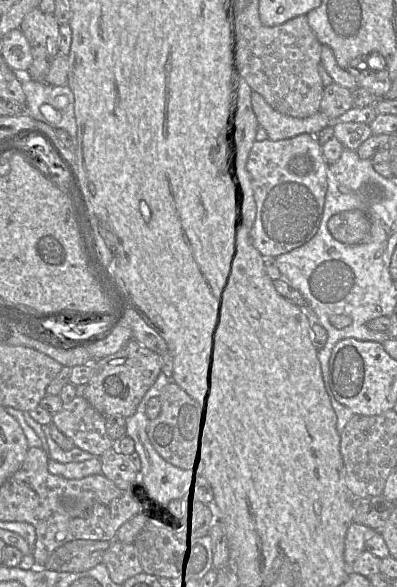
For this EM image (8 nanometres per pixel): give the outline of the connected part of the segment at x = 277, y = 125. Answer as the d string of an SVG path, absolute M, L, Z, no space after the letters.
M254 93L252 102L260 126L267 133L268 139L273 141L293 138L303 133L316 135L332 123L321 111L305 118L284 115L271 107L263 97Z

